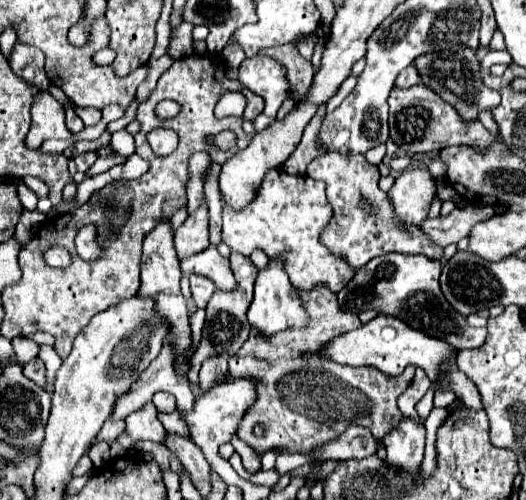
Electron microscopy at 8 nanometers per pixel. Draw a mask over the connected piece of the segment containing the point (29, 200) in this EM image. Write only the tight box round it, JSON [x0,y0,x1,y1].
[19,184,39,210]

